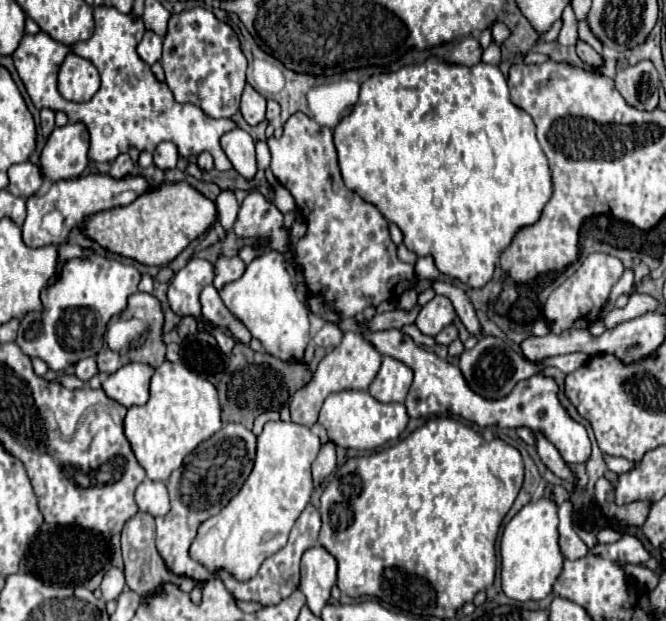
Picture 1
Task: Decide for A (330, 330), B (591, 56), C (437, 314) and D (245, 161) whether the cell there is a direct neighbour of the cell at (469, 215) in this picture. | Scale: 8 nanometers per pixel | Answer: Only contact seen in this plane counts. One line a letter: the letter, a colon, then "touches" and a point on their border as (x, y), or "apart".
A: apart
B: apart
C: apart
D: apart

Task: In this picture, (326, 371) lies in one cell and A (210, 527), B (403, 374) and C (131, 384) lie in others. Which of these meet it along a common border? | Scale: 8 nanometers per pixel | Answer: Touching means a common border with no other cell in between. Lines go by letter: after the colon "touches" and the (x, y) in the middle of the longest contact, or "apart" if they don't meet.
A: touches (301, 424)
B: touches (376, 373)
C: apart

